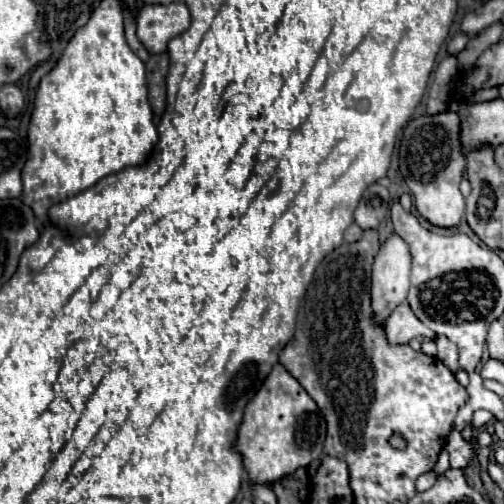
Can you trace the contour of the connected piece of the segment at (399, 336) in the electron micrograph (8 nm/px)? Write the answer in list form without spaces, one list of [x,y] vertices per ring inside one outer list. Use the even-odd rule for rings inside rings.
[[[401,303],[393,309],[393,313],[389,315],[389,319],[385,321],[385,333],[389,337],[389,341],[393,343],[409,343],[413,337],[431,337],[435,341],[437,334],[427,329],[411,311],[409,303]]]

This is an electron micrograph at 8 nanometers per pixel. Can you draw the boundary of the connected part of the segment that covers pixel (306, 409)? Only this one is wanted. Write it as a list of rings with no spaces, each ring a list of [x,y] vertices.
[[[277,363],[263,387],[249,401],[245,421],[239,429],[237,451],[243,455],[251,483],[277,481],[277,477],[283,477],[285,473],[307,467],[323,455],[323,443],[325,419],[317,403],[307,395],[299,381],[281,363]]]

